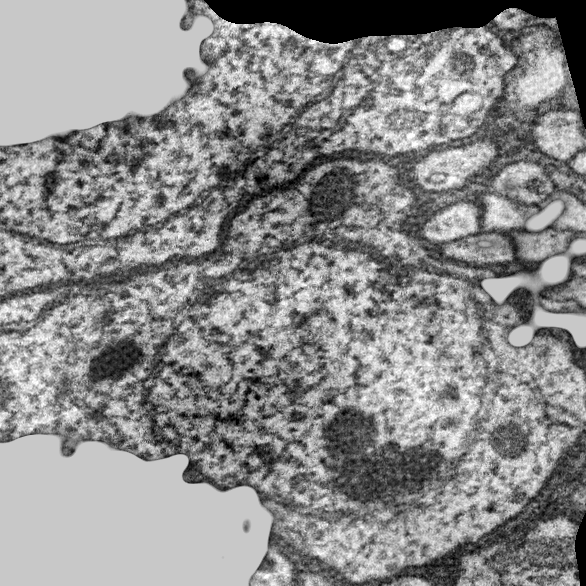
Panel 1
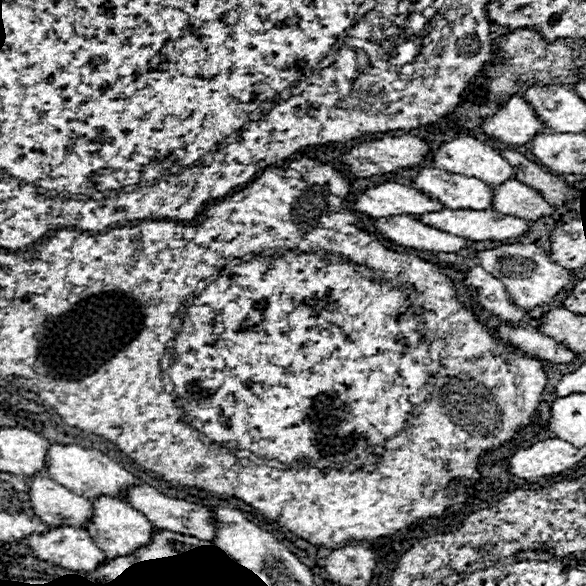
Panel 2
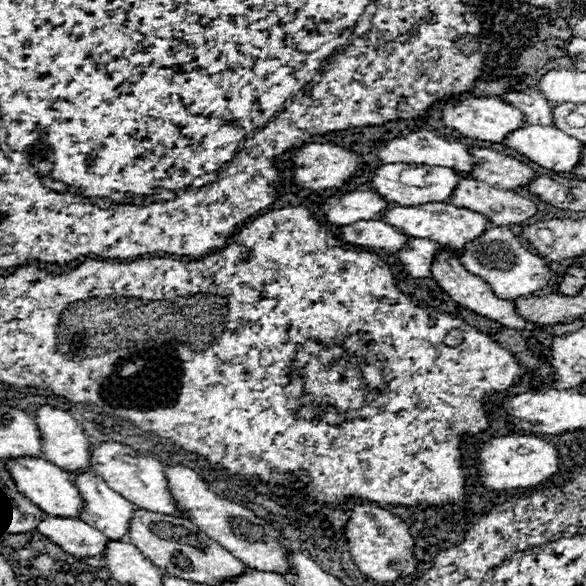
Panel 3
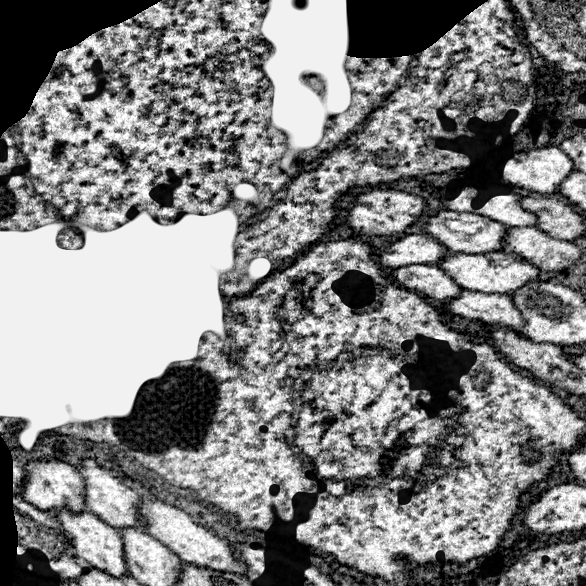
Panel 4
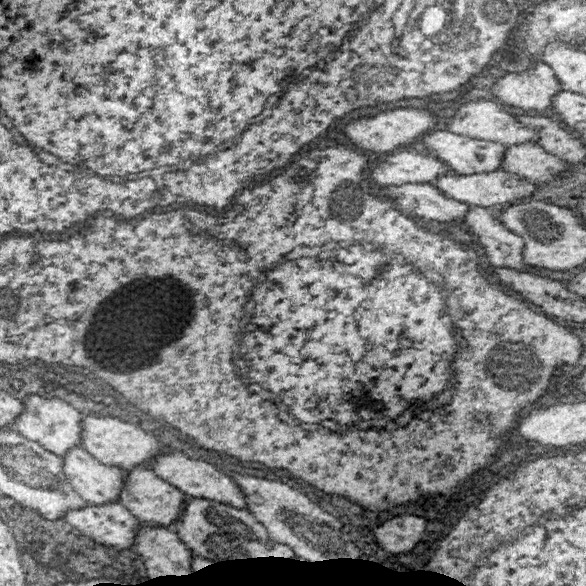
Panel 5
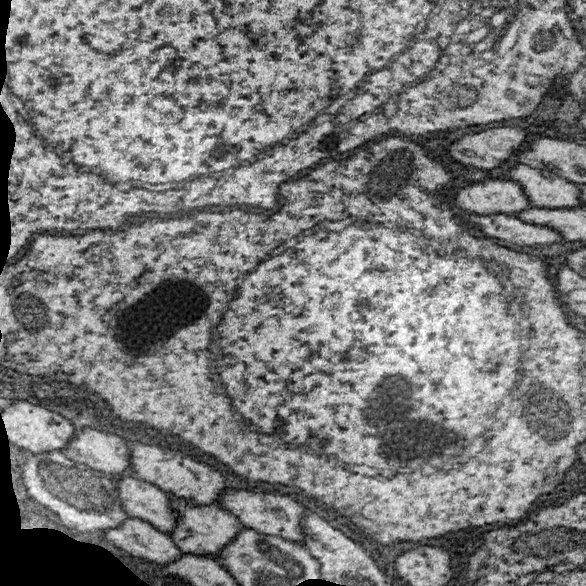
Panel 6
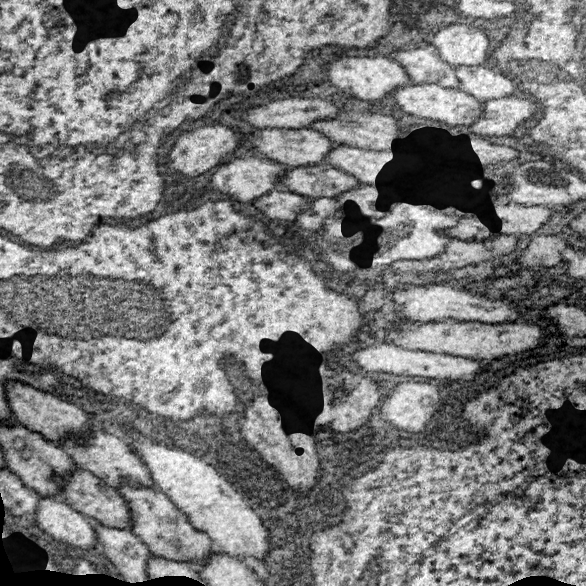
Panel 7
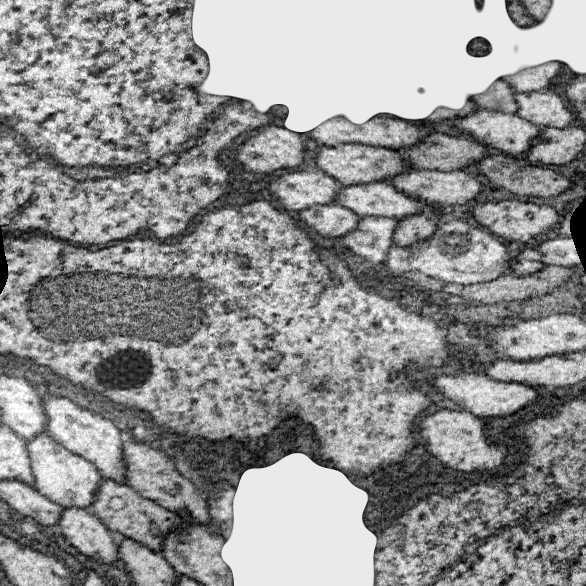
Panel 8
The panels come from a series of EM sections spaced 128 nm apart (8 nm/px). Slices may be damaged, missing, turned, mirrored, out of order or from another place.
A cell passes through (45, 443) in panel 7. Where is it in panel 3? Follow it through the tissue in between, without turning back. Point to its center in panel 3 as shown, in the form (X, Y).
(102, 508)

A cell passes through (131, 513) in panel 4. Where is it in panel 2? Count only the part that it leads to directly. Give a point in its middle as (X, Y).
(89, 473)

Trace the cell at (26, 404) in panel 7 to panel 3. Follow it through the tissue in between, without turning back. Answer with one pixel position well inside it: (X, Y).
(141, 478)

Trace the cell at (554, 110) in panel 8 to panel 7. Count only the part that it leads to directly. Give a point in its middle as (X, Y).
(481, 82)

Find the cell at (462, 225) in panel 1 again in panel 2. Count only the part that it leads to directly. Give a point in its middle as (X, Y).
(384, 201)

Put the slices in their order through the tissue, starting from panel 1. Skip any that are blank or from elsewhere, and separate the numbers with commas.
1, 6, 2, 5, 4, 3, 8, 7

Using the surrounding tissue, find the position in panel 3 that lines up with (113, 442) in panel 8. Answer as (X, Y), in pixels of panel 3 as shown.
(137, 456)

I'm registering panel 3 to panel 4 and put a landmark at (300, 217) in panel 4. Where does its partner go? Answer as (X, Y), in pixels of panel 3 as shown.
(269, 178)

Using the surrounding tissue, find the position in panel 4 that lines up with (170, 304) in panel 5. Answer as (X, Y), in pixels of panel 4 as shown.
(199, 390)

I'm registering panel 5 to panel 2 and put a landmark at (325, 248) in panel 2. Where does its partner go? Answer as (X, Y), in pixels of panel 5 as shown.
(372, 225)

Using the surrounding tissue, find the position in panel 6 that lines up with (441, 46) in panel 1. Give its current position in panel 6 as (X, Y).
(520, 26)

